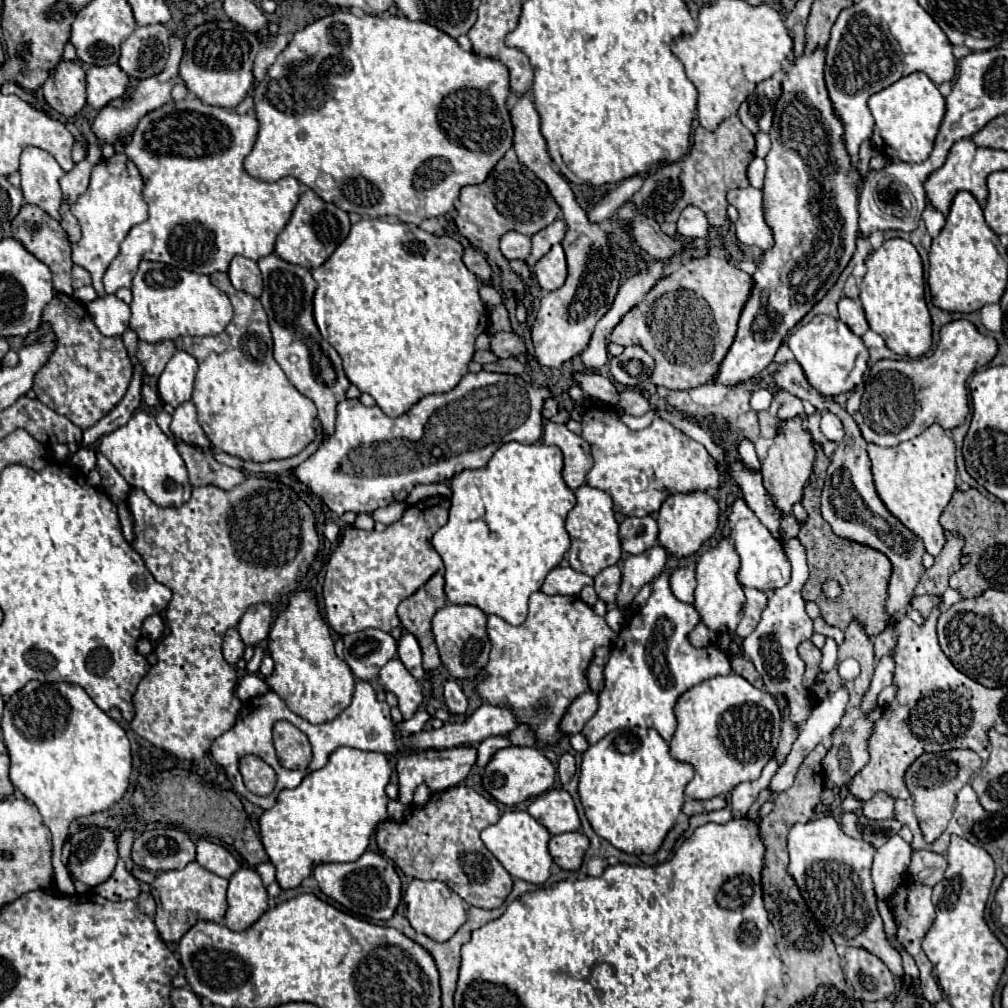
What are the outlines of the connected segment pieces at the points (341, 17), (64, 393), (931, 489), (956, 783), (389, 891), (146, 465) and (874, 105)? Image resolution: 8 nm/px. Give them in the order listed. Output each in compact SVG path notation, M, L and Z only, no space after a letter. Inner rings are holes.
M336 11L296 31L288 47L276 57L266 77L256 87L254 105L256 105L256 117L260 121L260 131L258 131L258 139L256 139L252 153L244 159L244 169L252 177L262 179L262 181L278 181L282 177L292 175L300 183L314 189L324 201L338 205L346 213L360 213L362 217L396 217L402 223L418 225L424 219L446 215L454 207L460 195L460 189L466 185L484 183L488 173L494 169L494 165L512 147L514 129L510 123L510 113L506 109L508 95L510 95L510 83L508 83L508 69L504 63L474 55L472 51L464 51L456 39L452 39L444 31L438 31L434 25L428 25L422 21L410 21L406 17L396 17L396 15L382 19L378 15L356 17L350 11ZM322 173L328 173L334 177L336 181L334 189L330 191L318 189L316 177Z
M56 291L52 301L44 307L40 327L26 335L24 345L32 345L44 337L44 325L56 335L54 351L42 369L34 375L34 393L50 409L66 415L74 425L86 429L98 423L124 397L130 379L132 363L120 337L106 337L98 331L88 315L84 301Z
M930 425L922 435L896 447L878 447L872 443L868 445L868 457L872 463L872 477L878 497L904 527L922 539L926 553L934 557L946 543L940 515L956 491L954 451L954 441L940 425Z
M950 749L950 751L940 751L940 753L924 753L908 767L908 771L904 775L904 783L914 799L914 815L920 823L920 829L922 829L926 843L936 841L942 835L942 831L946 829L946 825L952 817L956 793L970 781L970 777L980 767L982 767L980 757L970 749Z
M366 851L358 861L352 863L320 863L314 869L314 879L324 895L344 905L350 913L366 919L390 919L402 897L402 883L394 865L374 851Z
M136 411L132 419L116 431L104 435L98 451L116 467L130 487L142 489L160 507L182 507L192 493L186 465L176 449L176 443L162 433L156 417L146 411Z
M910 73L890 87L874 93L868 99L868 107L876 121L872 143L878 153L892 161L906 163L922 163L930 155L940 121L944 117L944 97L924 73Z

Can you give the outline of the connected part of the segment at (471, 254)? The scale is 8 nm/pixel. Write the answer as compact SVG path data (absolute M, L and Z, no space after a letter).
M466 247L462 259L464 259L464 265L466 265L474 275L482 277L484 281L488 281L488 279L492 277L492 269L490 269L490 265L486 263L484 255L482 255L478 249L474 249L474 247Z

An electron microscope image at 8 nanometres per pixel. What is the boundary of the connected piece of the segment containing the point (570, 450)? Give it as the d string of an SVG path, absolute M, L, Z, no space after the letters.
M550 421L544 425L544 443L560 447L560 451L564 455L562 477L564 477L566 485L572 491L576 491L580 485L584 485L584 477L592 467L590 445L580 435L574 435L572 431L568 431L566 425L556 425Z

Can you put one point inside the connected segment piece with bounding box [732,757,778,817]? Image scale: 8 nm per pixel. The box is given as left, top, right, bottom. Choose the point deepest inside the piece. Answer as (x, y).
(745, 794)

